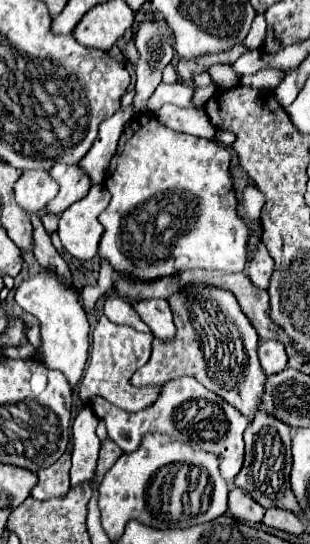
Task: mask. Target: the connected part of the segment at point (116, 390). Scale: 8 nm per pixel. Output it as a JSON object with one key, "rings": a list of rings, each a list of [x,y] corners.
{"rings":[[[104,314],[98,318],[98,324],[92,332],[92,348],[90,348],[90,360],[84,370],[82,382],[80,382],[80,400],[88,402],[92,396],[104,396],[112,404],[128,410],[138,412],[140,408],[146,408],[152,404],[160,392],[160,386],[156,388],[132,388],[130,378],[132,374],[144,366],[150,358],[152,350],[152,332],[136,332],[130,326],[114,324]]]}

